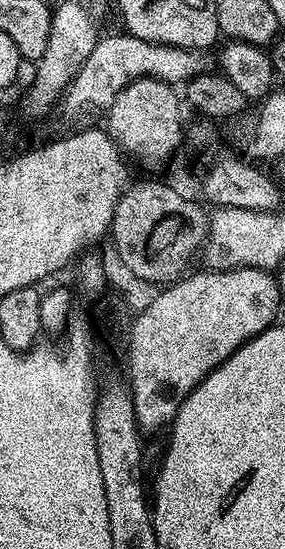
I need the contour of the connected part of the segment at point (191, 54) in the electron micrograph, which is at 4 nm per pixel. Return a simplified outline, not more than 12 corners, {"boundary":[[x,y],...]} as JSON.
{"boundary":[[100,36],[61,105],[105,111],[129,82],[182,86],[212,68],[202,49]]}

